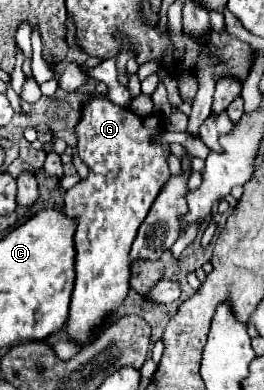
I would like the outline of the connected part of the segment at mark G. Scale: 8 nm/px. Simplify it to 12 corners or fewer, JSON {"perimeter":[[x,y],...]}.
{"perimeter":[[89,99],[65,193],[77,221],[67,335],[129,291],[129,249],[169,179],[157,115]]}

